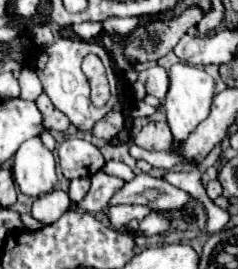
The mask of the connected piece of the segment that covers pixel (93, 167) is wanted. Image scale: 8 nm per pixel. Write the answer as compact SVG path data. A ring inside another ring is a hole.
M68 138L60 146L60 170L66 180L94 176L104 164L104 156L90 140Z

